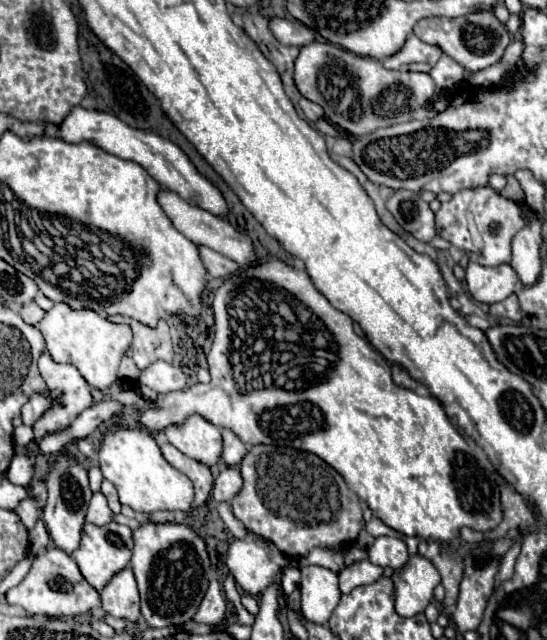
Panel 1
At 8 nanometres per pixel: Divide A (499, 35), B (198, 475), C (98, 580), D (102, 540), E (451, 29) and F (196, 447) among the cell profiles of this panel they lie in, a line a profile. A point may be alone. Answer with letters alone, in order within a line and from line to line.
A E
B
C D
F

